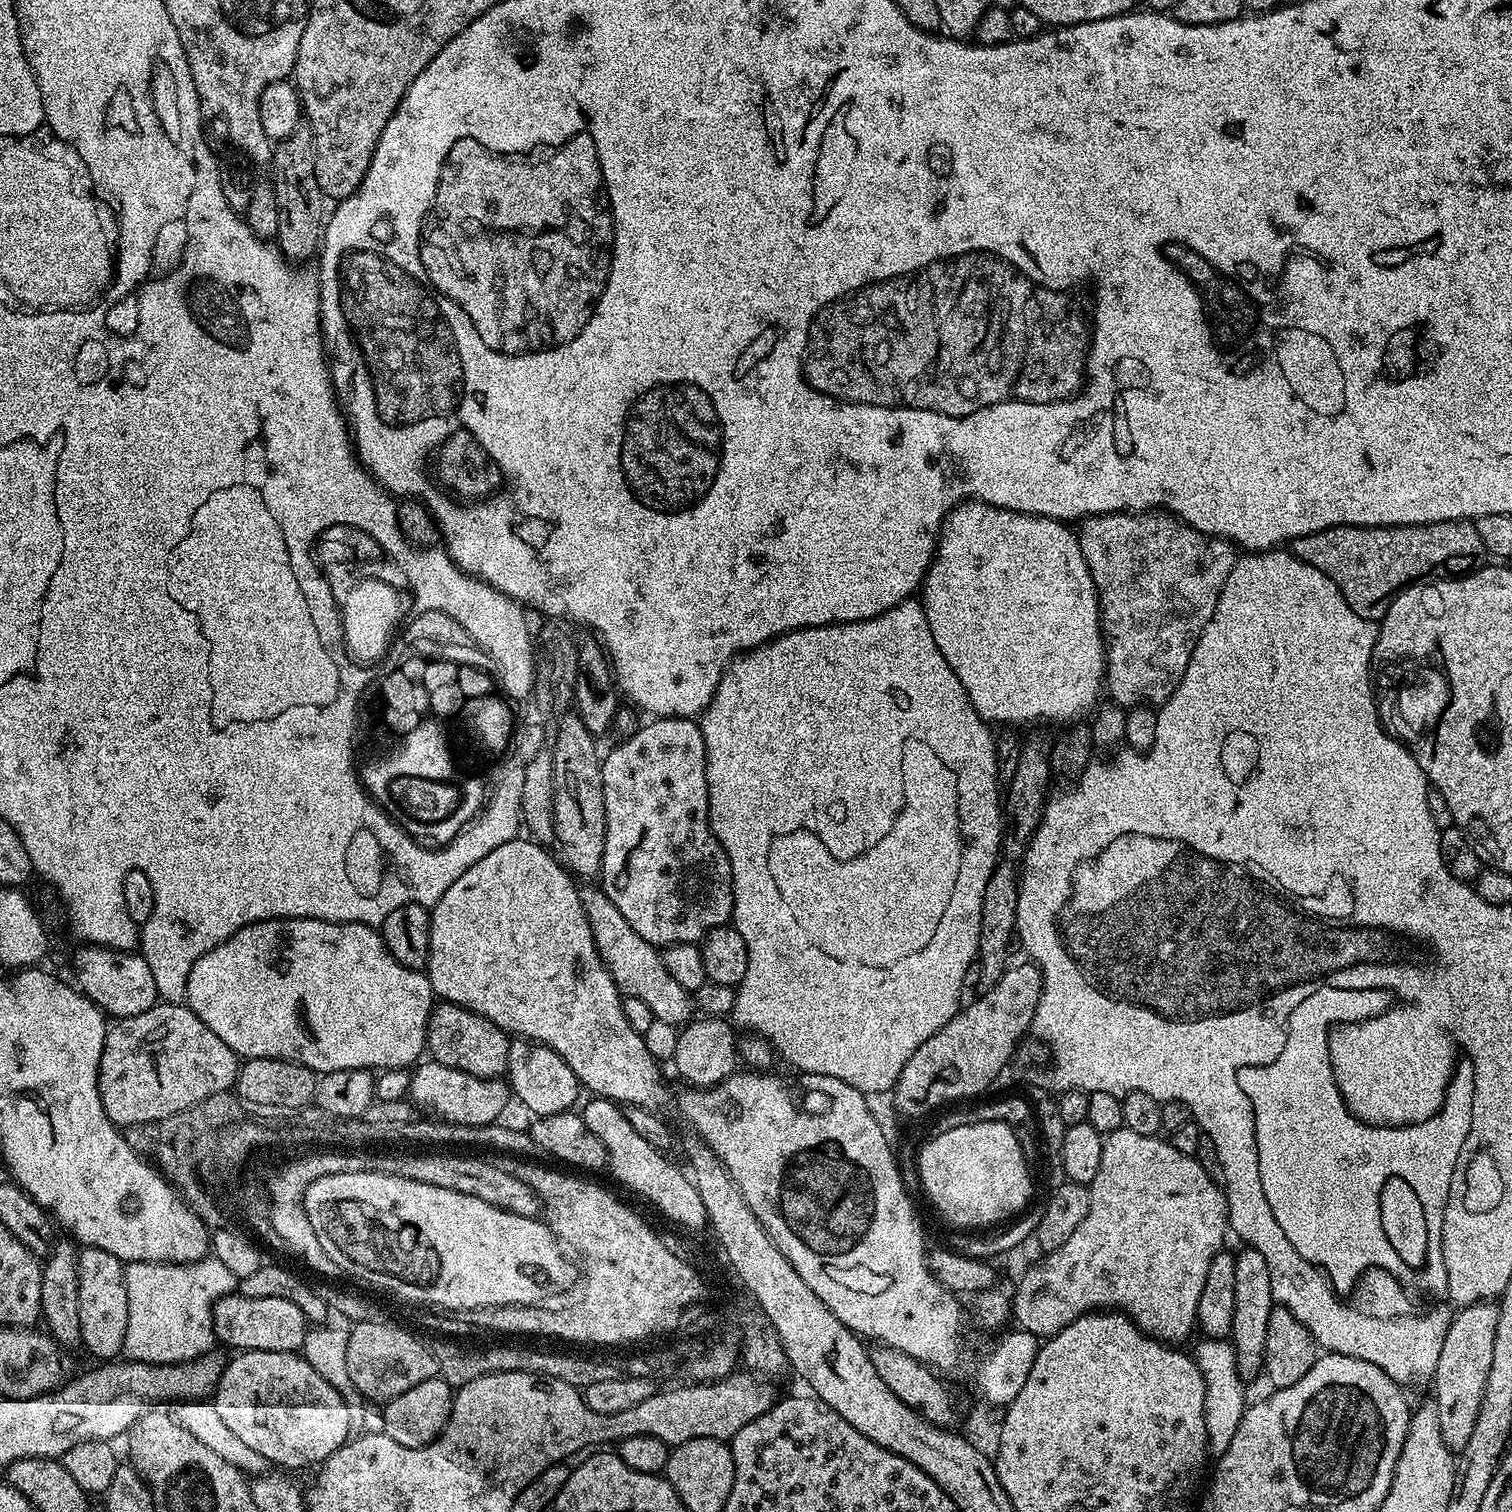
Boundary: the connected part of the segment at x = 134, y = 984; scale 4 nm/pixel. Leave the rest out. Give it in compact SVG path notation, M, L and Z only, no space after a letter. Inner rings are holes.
M89 944L79 946L74 954L77 987L109 1017L115 1019L133 1017L145 1013L159 1001L153 971L141 953Z

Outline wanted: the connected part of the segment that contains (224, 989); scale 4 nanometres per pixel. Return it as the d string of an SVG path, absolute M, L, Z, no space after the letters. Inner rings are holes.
M281 918L247 924L202 954L188 975L186 1004L237 1056L292 1060L323 1074L359 1068L411 1069L426 1052L434 993L427 975L399 964L371 924Z

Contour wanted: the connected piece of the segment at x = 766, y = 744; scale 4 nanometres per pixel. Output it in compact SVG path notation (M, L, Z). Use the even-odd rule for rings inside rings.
M909 598L909 599L906 599L906 600L903 600L903 601L902 601L902 602L901 602L901 604L899 604L899 605L898 605L898 606L894 606L894 607L893 607L893 608L891 608L891 609L890 609L890 610L886 610L886 611L885 611L885 612L883 612L883 613L882 613L882 614L878 614L878 615L877 615L877 616L875 616L875 617L874 617L874 618L870 618L870 619L869 619L869 620L859 620L859 621L858 621L858 622L850 622L850 623L849 623L849 624L828 624L828 625L827 625L827 626L825 626L825 628L799 628L799 629L798 629L798 630L794 630L794 631L793 631L793 632L786 632L786 633L784 633L784 635L782 635L782 636L777 636L777 637L776 637L776 639L775 639L775 640L773 640L773 641L771 641L771 642L769 642L769 643L767 643L767 644L760 644L760 645L759 645L759 646L758 646L758 647L756 647L756 648L753 648L753 649L752 649L752 651L751 651L751 652L742 652L742 653L740 653L740 655L739 655L739 656L737 656L737 657L736 657L736 659L735 659L735 660L733 660L733 661L732 661L732 663L731 663L731 664L729 664L729 666L728 666L728 670L727 670L727 672L725 672L725 674L724 674L724 677L723 677L723 678L721 678L721 680L720 680L720 685L718 685L718 686L717 686L717 688L716 688L716 693L715 693L715 694L714 694L714 698L713 698L713 699L712 699L712 701L711 701L711 702L709 702L709 703L708 703L708 707L707 707L707 708L705 708L705 709L704 709L704 711L703 711L703 713L702 713L702 715L701 715L701 716L700 716L700 717L699 717L699 720L698 720L698 723L699 723L699 726L700 726L700 730L701 730L701 732L702 732L702 738L703 738L703 739L704 739L704 745L705 745L705 746L706 746L706 786L707 786L707 787L708 787L708 825L710 825L710 826L711 826L711 827L712 827L712 833L713 833L713 834L714 834L714 835L716 835L716 837L717 837L717 838L718 838L718 842L719 842L719 843L720 843L720 845L721 845L721 846L722 846L722 850L726 850L726 858L730 858L730 870L731 870L731 871L732 871L732 918L731 918L731 921L730 921L730 924L731 924L731 927L734 927L734 928L736 928L736 929L737 929L737 930L738 930L738 934L742 934L742 942L746 942L746 954L747 954L747 955L748 955L748 965L747 965L747 966L746 966L746 974L745 974L745 975L744 975L744 977L743 977L743 978L742 978L742 982L741 982L741 983L740 983L740 984L738 984L738 985L736 985L736 987L735 987L735 990L736 990L736 1005L735 1005L735 1006L734 1006L734 1010L733 1010L733 1011L732 1011L732 1014L731 1014L731 1019L732 1019L732 1020L733 1020L733 1021L734 1021L734 1024L735 1024L735 1027L736 1027L736 1028L737 1028L737 1029L740 1029L740 1028L748 1028L748 1029L744 1029L744 1030L747 1030L747 1031L748 1031L748 1032L749 1032L749 1033L752 1033L752 1034L755 1034L755 1035L758 1035L758 1036L760 1036L760 1037L762 1037L762 1038L763 1038L763 1039L764 1039L764 1040L766 1040L766 1041L768 1041L768 1043L769 1043L769 1044L771 1044L771 1045L772 1045L772 1050L773 1050L773 1053L775 1053L775 1055L776 1055L776 1056L777 1056L777 1057L779 1057L779 1059L780 1059L780 1056L781 1056L781 1058L782 1058L782 1059L784 1059L784 1060L785 1060L785 1062L786 1062L786 1063L788 1063L788 1064L793 1064L793 1066L794 1066L794 1067L796 1067L796 1068L793 1068L793 1069L796 1069L796 1070L799 1070L799 1071L800 1071L800 1072L809 1072L809 1073L810 1073L810 1074L826 1074L826 1075L827 1075L827 1076L829 1076L829 1077L830 1077L830 1078L838 1078L838 1079L839 1079L839 1080L841 1080L841 1081L842 1081L842 1082L846 1082L846 1083L847 1083L847 1084L849 1084L849 1085L850 1085L850 1086L854 1086L854 1087L855 1087L855 1088L856 1088L856 1089L857 1089L857 1090L859 1090L859 1092L862 1092L862 1093L865 1093L865 1094L873 1094L873 1093L872 1093L872 1092L888 1092L888 1093L891 1093L891 1092L892 1092L892 1091L893 1091L893 1089L895 1089L895 1086L896 1086L896 1080L897 1080L897 1079L898 1079L898 1078L899 1078L899 1076L900 1076L900 1075L901 1075L901 1074L902 1074L902 1066L906 1066L906 1062L910 1062L910 1058L911 1058L911 1057L912 1057L912 1055L913 1055L913 1054L914 1054L914 1050L918 1050L918 1046L922 1046L922 1042L926 1042L926 1038L930 1038L930 1037L931 1037L931 1036L933 1036L933 1035L934 1035L934 1034L938 1034L938 1030L942 1030L942 1026L946 1026L946 1022L950 1022L950 1018L954 1018L954 1017L955 1017L955 1016L956 1016L956 1013L957 1013L957 1012L959 1012L959 1011L960 1011L960 1009L961 1009L961 1007L962 1007L962 999L961 999L961 1000L960 1000L960 992L961 992L961 993L962 993L962 985L963 985L963 982L964 982L964 975L965 975L965 974L966 974L966 970L967 970L967 969L968 969L968 968L969 968L969 966L971 966L971 965L972 965L972 964L973 964L973 962L974 962L974 961L975 961L975 960L976 960L976 959L977 959L977 956L978 956L978 953L979 953L979 951L980 951L980 923L981 923L981 922L982 922L982 898L983 898L983 897L984 897L984 895L985 895L985 894L986 894L986 886L987 886L987 885L988 885L988 880L989 880L989 878L991 878L991 876L992 876L992 872L993 872L993 870L995 870L995 869L996 869L996 866L997 866L997 863L998 863L998 857L999 857L999 856L1000 856L1000 855L1001 855L1001 852L1002 852L1002 780L1001 780L1001 784L1000 784L1000 768L999 768L999 766L998 766L998 765L996 765L996 740L995 740L995 738L994 738L994 737L992 737L992 732L993 732L993 729L992 729L992 728L991 728L991 727L990 727L990 725L989 725L989 723L988 723L988 721L986 721L986 720L984 720L984 719L982 719L982 718L981 718L981 717L980 717L980 715L979 715L979 714L978 714L978 710L974 710L974 706L973 706L973 705L972 705L972 703L971 703L971 702L970 702L970 698L969 698L969 697L968 697L968 692L967 692L967 691L966 691L966 690L965 690L965 688L964 688L964 687L963 687L963 686L962 686L962 682L958 682L958 674L954 674L954 670L950 670L950 666L949 666L949 665L948 665L948 663L947 663L947 662L946 662L946 658L942 658L942 650L938 650L938 642L934 642L934 634L930 634L930 626L929 626L929 625L928 625L928 623L927 623L927 622L926 622L926 614L925 614L925 613L924 613L924 606L923 606L923 603L921 603L921 601L920 601L920 600L919 600L919 599L916 599L916 598Z

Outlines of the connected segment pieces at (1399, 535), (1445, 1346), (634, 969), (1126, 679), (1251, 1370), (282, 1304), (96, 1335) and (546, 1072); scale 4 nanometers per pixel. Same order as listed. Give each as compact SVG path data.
M1470 520L1392 528L1334 526L1291 541L1290 551L1296 559L1322 570L1342 590L1342 598L1358 618L1377 622L1383 620L1398 593L1410 585L1467 576L1486 564L1484 543Z
M1492 1302L1459 1309L1444 1335L1434 1377L1434 1399L1442 1442L1446 1442L1449 1452L1453 1454L1463 1453L1470 1442L1470 1434L1474 1434L1474 1422L1478 1422L1478 1406L1486 1388L1486 1374L1490 1374L1490 1358L1494 1358L1494 1330L1498 1330L1498 1312L1499 1307Z
M581 887L580 901L582 910L586 910L586 918L590 922L590 934L594 934L594 946L598 946L598 954L606 970L610 970L610 978L614 978L621 993L624 996L642 998L642 1002L650 1006L657 1020L677 1026L689 1023L694 1016L693 997L685 988L678 986L674 978L670 978L666 966L662 966L662 958L657 945L646 942L646 938L642 938L642 934L638 934L634 926L626 922L626 918L622 918L622 910L618 910L618 906L610 902L603 888Z
M1163 510L1089 516L1079 525L1078 535L1082 558L1086 558L1090 566L1100 599L1100 631L1104 634L1106 649L1106 688L1112 691L1111 703L1125 710L1165 704L1186 674L1196 639L1212 621L1214 606L1218 606L1226 578L1238 559L1237 549L1231 540L1204 536Z
M1251 1246L1241 1247L1241 1252L1235 1253L1234 1262L1234 1322L1230 1333L1230 1343L1236 1352L1237 1374L1244 1382L1249 1382L1257 1375L1261 1375L1264 1367L1264 1351L1266 1350L1266 1326L1274 1307L1272 1299L1272 1279L1270 1278L1270 1264L1258 1249Z
M239 1294L223 1296L212 1308L212 1321L217 1341L236 1348L232 1350L299 1353L304 1347L304 1315L294 1302L286 1302L286 1298L246 1298Z
M79 1249L78 1322L80 1344L100 1362L112 1362L123 1353L126 1342L126 1322L130 1322L130 1302L126 1296L125 1261L106 1254L106 1250Z
M523 1038L513 1039L508 1045L506 1083L513 1097L517 1101L520 1099L533 1117L569 1111L582 1093L580 1080L558 1053L544 1044L534 1044Z

